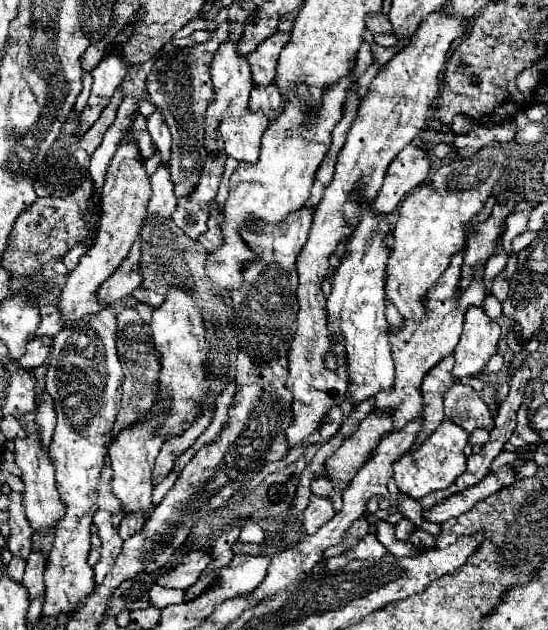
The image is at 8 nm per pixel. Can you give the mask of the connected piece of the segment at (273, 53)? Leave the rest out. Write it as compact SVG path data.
M276 33L274 37L266 39L254 53L248 55L248 63L252 69L254 87L266 87L276 81L276 63L284 43L290 39L288 33Z

